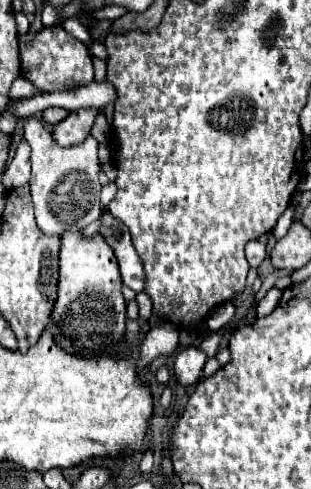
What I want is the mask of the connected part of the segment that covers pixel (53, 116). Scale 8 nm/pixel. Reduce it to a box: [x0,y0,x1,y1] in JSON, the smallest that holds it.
[42,107,70,125]

